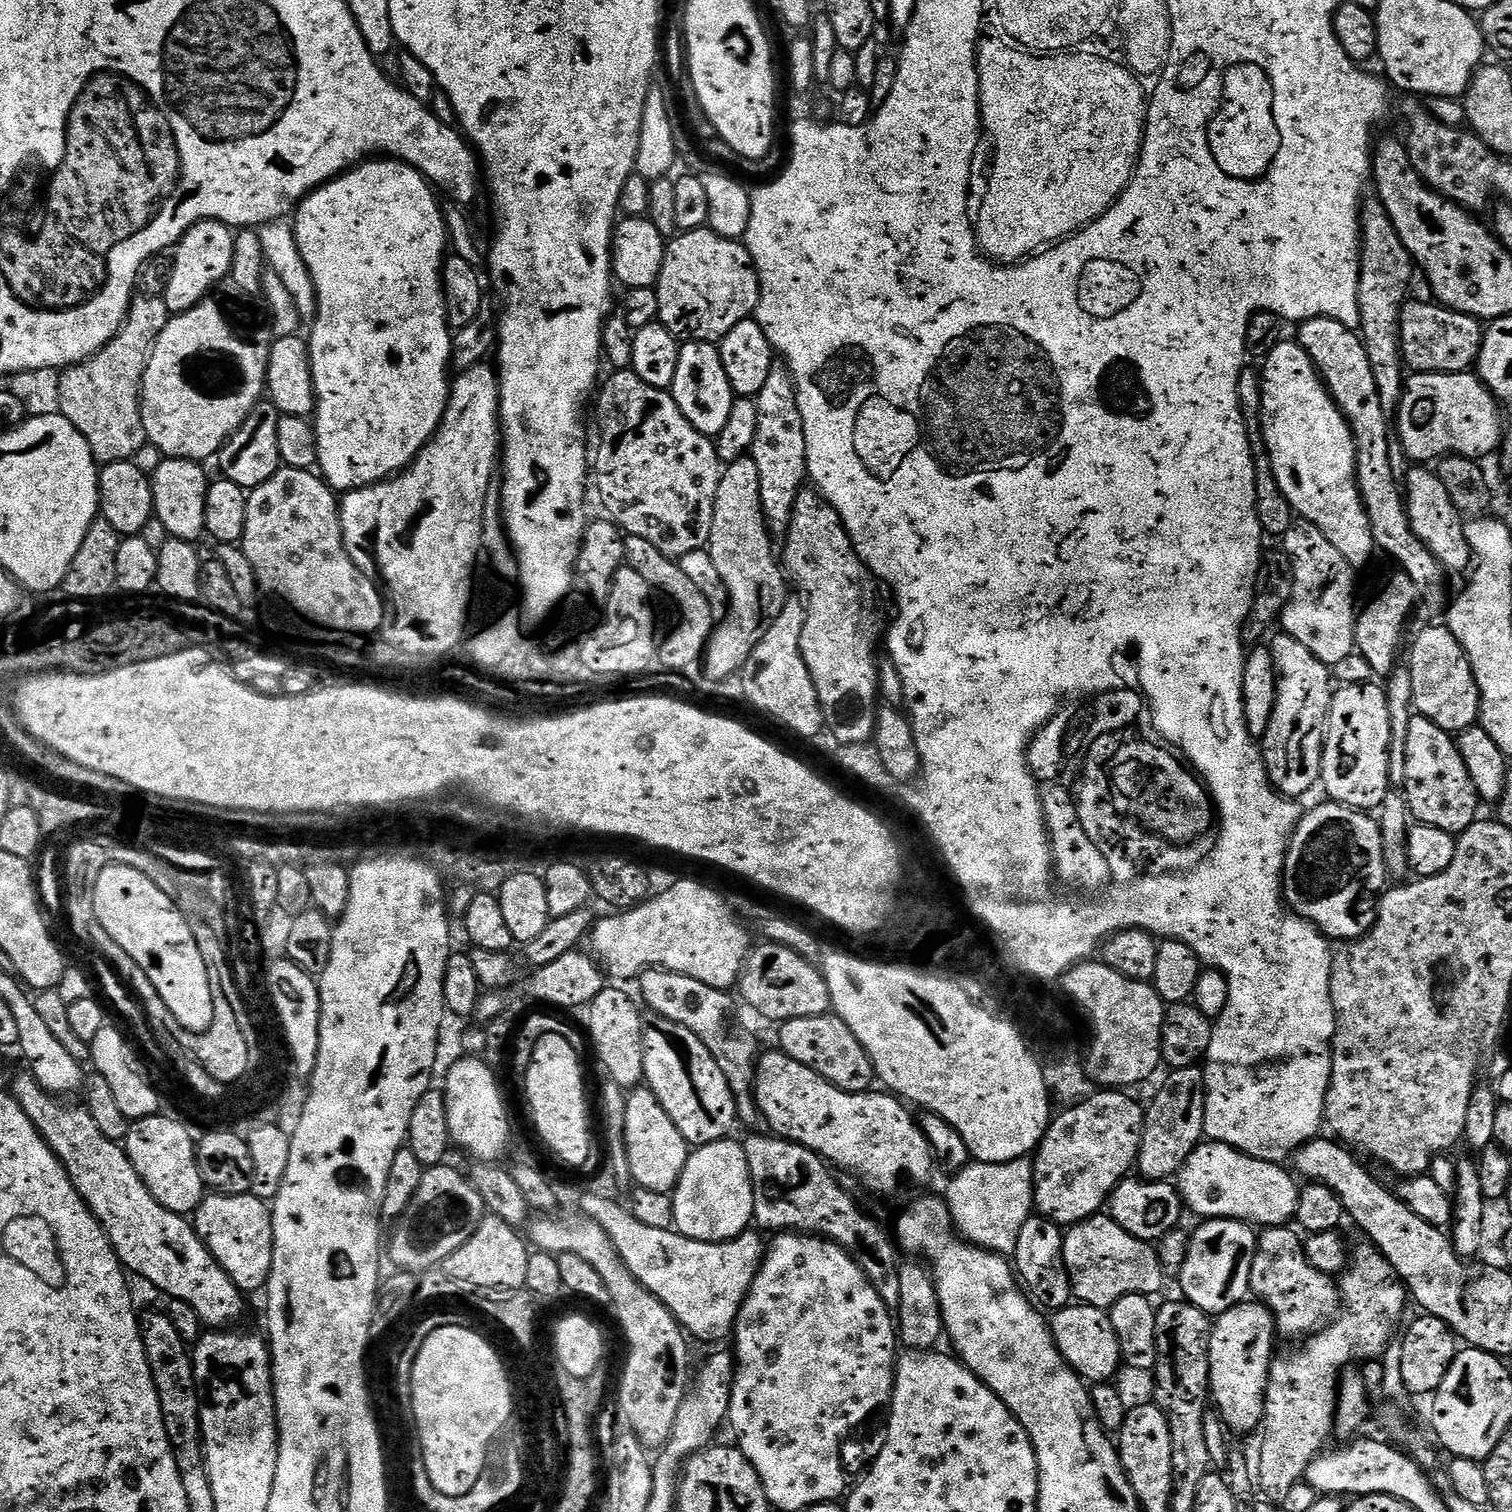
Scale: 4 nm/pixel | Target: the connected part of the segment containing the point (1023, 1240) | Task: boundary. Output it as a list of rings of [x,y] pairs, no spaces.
[[[1033,1214],[1026,1226],[1022,1226],[1022,1234],[1018,1234],[1014,1271],[1027,1295],[1044,1310],[1066,1308],[1074,1300],[1070,1274],[1064,1261],[1064,1233],[1065,1229],[1050,1218]]]

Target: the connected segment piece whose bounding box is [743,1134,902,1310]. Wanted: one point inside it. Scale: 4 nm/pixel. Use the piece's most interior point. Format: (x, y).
(794, 1189)

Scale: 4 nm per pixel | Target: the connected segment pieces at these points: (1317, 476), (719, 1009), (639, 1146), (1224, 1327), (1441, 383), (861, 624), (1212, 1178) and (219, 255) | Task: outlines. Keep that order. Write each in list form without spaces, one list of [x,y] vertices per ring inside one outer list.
[[[1282,342],[1274,346],[1274,350],[1263,357],[1262,364],[1260,426],[1264,429],[1270,462],[1274,466],[1274,478],[1282,494],[1286,494],[1293,513],[1301,521],[1318,526],[1327,540],[1338,546],[1338,554],[1346,558],[1351,568],[1363,570],[1371,562],[1372,552],[1377,551],[1377,546],[1370,530],[1370,518],[1356,487],[1356,439],[1352,437],[1350,426],[1340,407],[1332,401],[1307,350],[1299,342]]]
[[[650,968],[641,971],[639,999],[651,1011],[657,1012],[680,1026],[686,1026],[690,1034],[698,1034],[702,1046],[710,1050],[714,1062],[726,1074],[726,1082],[736,1099],[736,1106],[741,1117],[748,1120],[757,1119],[758,1109],[754,1095],[756,1083],[756,1062],[762,1055],[762,1047],[752,1032],[747,1032],[739,1024],[740,1016],[736,1013],[738,1000],[731,991],[706,986],[706,982],[698,982],[698,978],[686,978],[686,974],[669,972],[666,968]]]
[[[637,1086],[627,1093],[625,1106],[625,1149],[628,1151],[630,1174],[635,1187],[671,1193],[680,1180],[690,1155],[690,1145],[670,1122],[658,1098],[648,1087]]]
[[[1245,1302],[1226,1310],[1215,1317],[1211,1333],[1208,1337],[1208,1357],[1210,1358],[1210,1396],[1218,1409],[1219,1419],[1232,1432],[1255,1433],[1264,1419],[1264,1395],[1268,1385],[1268,1371],[1274,1359],[1272,1343],[1278,1340],[1276,1319],[1269,1308],[1260,1302]]]
[[[1475,371],[1467,372],[1418,372],[1407,377],[1404,392],[1401,395],[1400,407],[1394,415],[1394,432],[1398,443],[1404,448],[1409,461],[1436,462],[1441,457],[1450,455],[1483,458],[1499,449],[1506,427],[1500,421],[1501,405],[1491,390],[1480,381]]]
[[[801,490],[798,494],[794,506],[792,507],[792,517],[787,532],[783,533],[782,540],[784,540],[784,556],[782,552],[782,568],[786,573],[787,579],[793,585],[797,584],[802,591],[808,595],[806,599],[806,615],[804,618],[804,629],[800,635],[800,649],[802,650],[802,658],[806,662],[807,669],[810,670],[811,678],[814,679],[814,686],[818,691],[819,705],[822,706],[824,716],[824,723],[827,731],[834,736],[834,742],[837,745],[848,746],[852,744],[867,743],[874,735],[876,728],[876,718],[880,709],[880,695],[879,695],[879,672],[878,672],[878,654],[876,652],[876,643],[881,643],[882,628],[880,632],[880,620],[876,617],[876,587],[878,581],[873,576],[870,569],[860,561],[860,556],[854,550],[852,540],[848,536],[848,532],[844,529],[842,518],[834,510],[834,506],[830,506],[825,502],[824,497],[815,490]]]
[[[1201,1142],[1178,1173],[1180,1198],[1187,1211],[1197,1212],[1200,1218],[1243,1220],[1261,1229],[1282,1228],[1295,1217],[1300,1197],[1300,1188],[1289,1172],[1280,1164],[1247,1156],[1229,1144]]]
[[[199,220],[180,239],[174,249],[176,257],[172,260],[172,273],[168,276],[168,285],[162,289],[162,295],[169,313],[185,312],[198,302],[209,299],[215,284],[229,279],[234,260],[233,229],[220,220]]]

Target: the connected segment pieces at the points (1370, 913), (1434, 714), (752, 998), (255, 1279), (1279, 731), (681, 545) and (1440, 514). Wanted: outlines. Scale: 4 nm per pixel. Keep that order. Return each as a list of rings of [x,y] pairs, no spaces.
[[[1335,802],[1323,803],[1301,815],[1292,841],[1288,843],[1282,877],[1284,902],[1300,919],[1309,920],[1319,932],[1323,932],[1329,941],[1358,940],[1374,926],[1378,901],[1390,880],[1384,865],[1380,826],[1369,813],[1358,808],[1347,808]]]
[[[1447,626],[1440,628],[1424,628],[1416,636],[1412,644],[1412,653],[1407,653],[1406,667],[1410,674],[1410,682],[1414,682],[1413,709],[1419,715],[1430,718],[1443,732],[1459,734],[1473,727],[1480,719],[1480,691],[1474,678],[1474,670],[1454,634]]]
[[[764,942],[753,947],[738,981],[738,996],[760,1016],[783,1022],[794,1018],[829,1015],[832,999],[823,971],[813,961],[802,958],[781,944]]]
[[[251,1194],[205,1195],[204,1201],[194,1213],[194,1230],[241,1292],[251,1294],[259,1288],[261,1291],[267,1285],[274,1262],[274,1230],[272,1209],[265,1201]]]
[[[1279,634],[1270,641],[1278,694],[1270,726],[1262,737],[1262,751],[1268,777],[1277,792],[1289,798],[1301,798],[1320,784],[1324,757],[1324,733],[1328,726],[1328,708],[1332,704],[1334,681],[1329,665],[1323,664],[1293,636]]]
[[[616,370],[611,374],[604,389],[603,384],[599,389],[594,416],[602,436],[602,446],[594,463],[594,485],[601,492],[603,511],[621,533],[646,538],[646,542],[667,556],[679,558],[707,549],[722,471],[715,443],[690,426],[671,391],[642,382],[631,370]]]
[[[1409,467],[1406,477],[1406,507],[1412,532],[1427,546],[1430,554],[1434,554],[1437,562],[1444,567],[1445,573],[1467,573],[1474,557],[1466,542],[1465,521],[1447,494],[1446,486],[1431,467]]]

